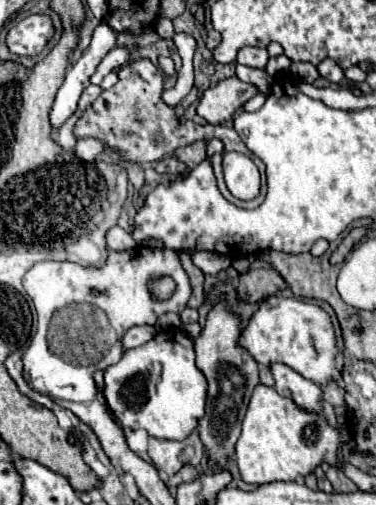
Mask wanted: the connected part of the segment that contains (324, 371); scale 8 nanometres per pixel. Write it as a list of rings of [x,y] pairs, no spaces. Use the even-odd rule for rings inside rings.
[[[265,298],[259,310],[253,314],[251,322],[243,328],[241,346],[247,348],[259,364],[285,362],[287,366],[291,366],[319,386],[327,386],[337,378],[335,358],[339,354],[339,348],[331,318],[323,308],[303,302],[299,298]]]

